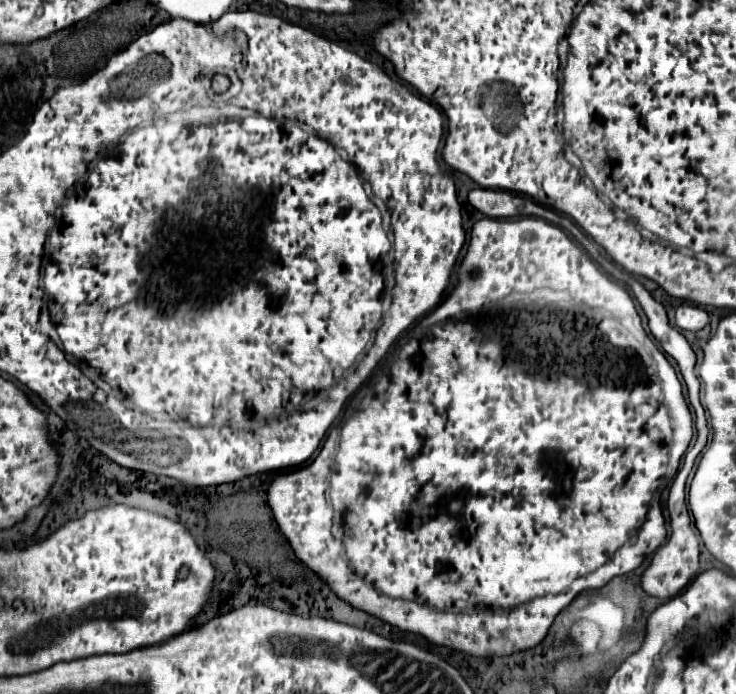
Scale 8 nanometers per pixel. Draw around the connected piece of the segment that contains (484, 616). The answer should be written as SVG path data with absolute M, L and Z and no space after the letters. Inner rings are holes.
M522 217L522 219L480 219L480 221L476 221L474 223L474 227L472 227L472 237L470 237L470 245L468 245L468 251L466 251L466 255L464 255L464 259L462 259L462 263L460 263L460 267L458 267L458 281L456 281L456 287L454 287L454 291L434 309L434 311L430 311L424 319L422 319L422 325L420 325L420 321L412 327L412 331L406 335L408 339L402 343L402 345L398 345L392 353L388 353L386 355L386 359L374 369L374 373L370 375L370 379L358 389L358 393L354 395L354 399L350 401L350 407L352 407L352 413L348 415L348 419L346 419L346 423L342 425L340 428L331 428L325 441L324 447L320 449L320 453L318 453L318 457L310 463L310 465L306 465L306 467L302 467L302 469L296 469L296 471L290 471L290 473L280 473L280 475L276 475L274 479L272 479L272 483L270 483L270 487L268 487L268 505L270 505L270 509L272 509L272 515L274 515L274 519L276 519L276 523L278 523L278 529L284 533L284 537L288 539L288 543L290 543L290 547L292 547L292 551L294 551L294 555L308 567L308 569L312 569L328 587L330 587L330 591L338 597L338 599L342 599L342 601L346 601L350 607L354 607L354 609L360 609L360 611L364 611L364 613L368 613L368 615L374 615L374 617L378 617L378 619L382 619L384 623L388 623L388 625L392 625L392 627L396 627L396 629L400 629L400 631L408 631L408 633L416 633L416 635L422 635L422 637L426 637L430 643L434 643L434 645L442 645L442 647L450 647L450 649L454 649L454 651L462 651L462 653L468 653L468 655L474 655L474 657L502 657L502 655L514 655L514 653L518 653L518 651L526 651L526 649L532 649L532 647L536 647L538 643L542 643L542 639L546 637L546 633L548 633L548 629L550 629L550 625L554 623L554 617L578 595L578 593L582 593L582 591L588 591L588 589L602 589L612 577L616 577L616 575L624 575L624 573L630 573L630 571L634 571L634 569L638 569L642 563L644 563L644 559L648 557L648 555L652 555L662 543L664 543L664 539L666 539L666 527L664 527L664 517L662 517L662 509L660 509L660 495L662 495L662 489L664 487L668 487L672 481L674 481L674 476L676 473L674 471L678 471L680 461L682 460L682 455L686 453L686 449L688 449L688 445L690 445L690 439L692 439L692 435L694 435L694 427L692 427L692 417L690 417L690 411L688 411L688 405L682 393L682 385L680 381L678 381L678 377L676 377L676 371L674 371L674 367L668 363L666 357L664 357L663 352L658 349L655 341L649 334L645 331L641 317L636 311L636 307L632 297L630 297L629 292L626 290L624 284L618 279L614 279L612 275L608 275L596 261L592 261L566 233L560 227L556 227L556 225L549 223L544 219L534 219L534 217ZM474 337L486 337L486 341L490 341L490 345L494 345L494 349L498 349L498 355L492 355L490 359L486 359L486 361L490 361L490 363L486 363L486 367L488 367L488 371L486 371L486 367L484 367L484 371L474 371L474 369L478 369L478 357L486 357L486 353L490 353L490 349L482 349L482 345L478 345L478 341L474 341ZM458 357L466 357L466 359L462 359L462 367L458 369ZM632 535L636 535L634 537L634 541L632 543L626 543Z

